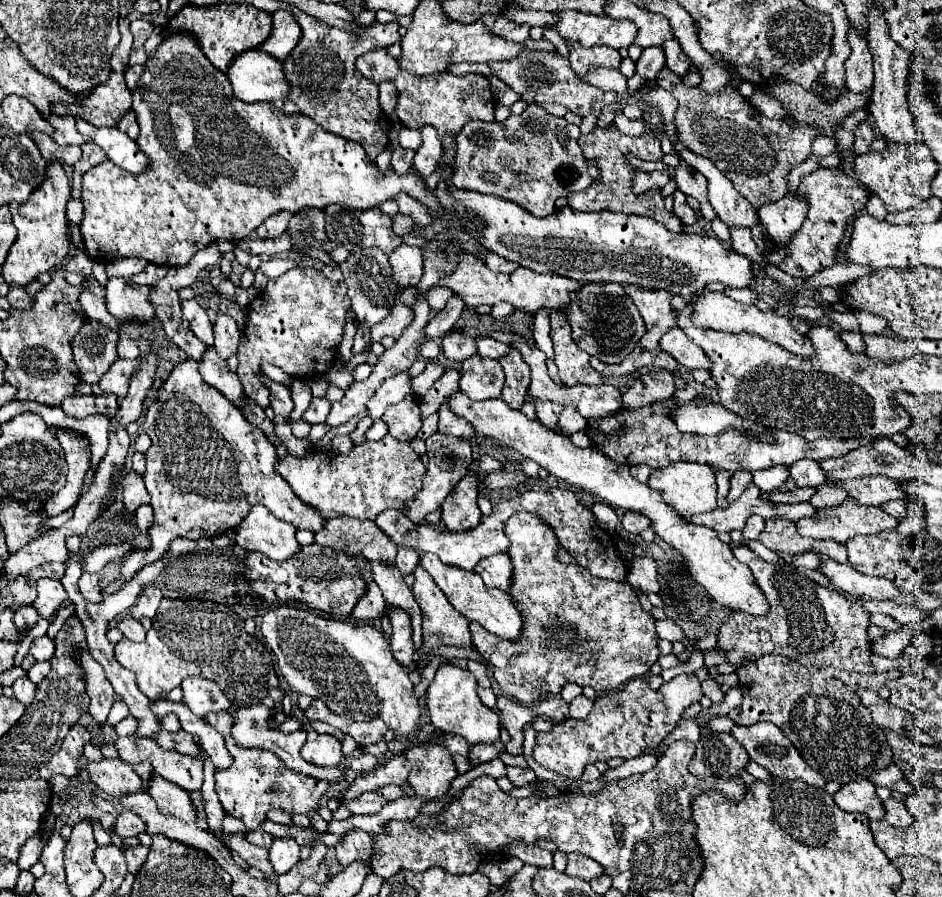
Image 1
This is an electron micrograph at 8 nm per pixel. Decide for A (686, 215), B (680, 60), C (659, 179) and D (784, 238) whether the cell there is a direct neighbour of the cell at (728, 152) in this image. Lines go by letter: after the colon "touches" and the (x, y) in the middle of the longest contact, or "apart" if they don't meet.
A: apart
B: touches (673, 72)
C: apart
D: touches (770, 203)

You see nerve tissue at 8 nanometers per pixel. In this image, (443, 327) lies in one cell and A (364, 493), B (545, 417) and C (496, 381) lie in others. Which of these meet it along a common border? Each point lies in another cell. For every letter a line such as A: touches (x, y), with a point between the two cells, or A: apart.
A: apart
B: apart
C: apart

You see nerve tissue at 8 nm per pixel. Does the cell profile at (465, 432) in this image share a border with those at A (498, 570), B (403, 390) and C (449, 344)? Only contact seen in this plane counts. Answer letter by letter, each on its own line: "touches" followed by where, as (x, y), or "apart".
A: apart
B: apart
C: apart

